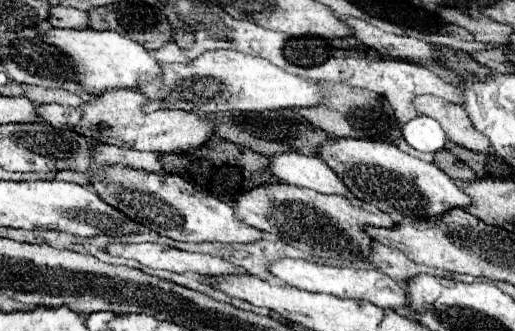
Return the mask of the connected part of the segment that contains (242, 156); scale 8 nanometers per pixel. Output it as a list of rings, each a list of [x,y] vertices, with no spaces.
[[[214,138],[208,146],[198,148],[188,154],[164,154],[162,166],[166,172],[172,172],[190,184],[196,184],[202,192],[208,192],[228,204],[236,202],[236,196],[248,188],[256,188],[258,184],[276,184],[280,182],[270,172],[270,158],[264,154],[256,154],[244,146],[238,146],[234,142]]]

